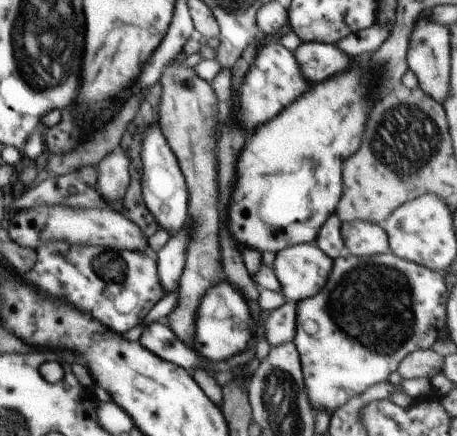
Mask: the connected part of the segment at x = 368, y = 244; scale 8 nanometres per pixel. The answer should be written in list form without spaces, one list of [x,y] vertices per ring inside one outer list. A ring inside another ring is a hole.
[[[353,221],[343,222],[341,235],[346,246],[346,253],[365,258],[390,251],[385,231],[379,224]]]

